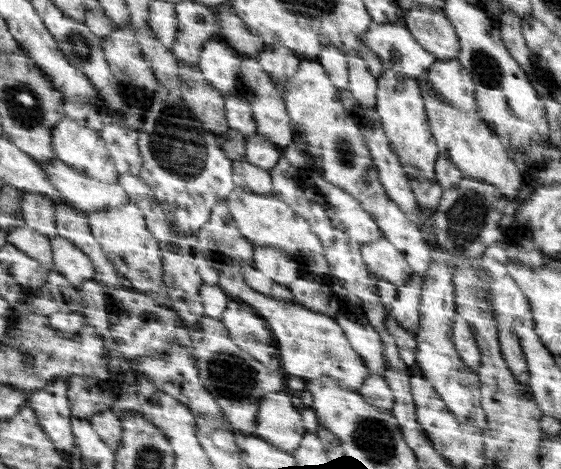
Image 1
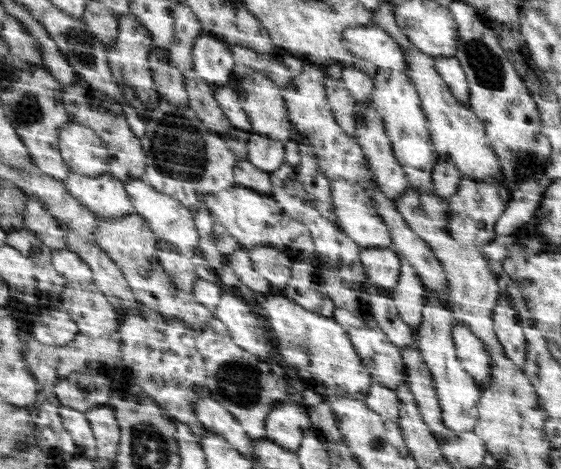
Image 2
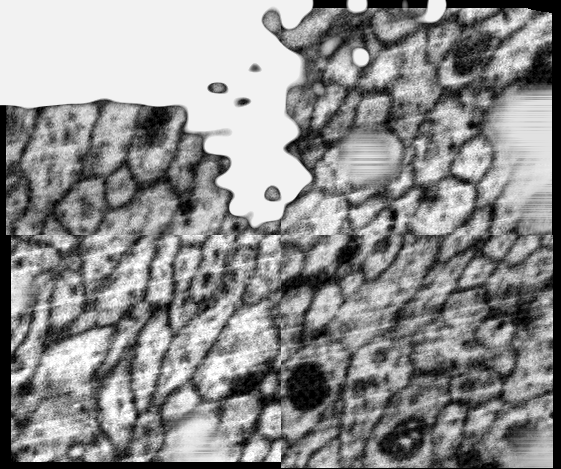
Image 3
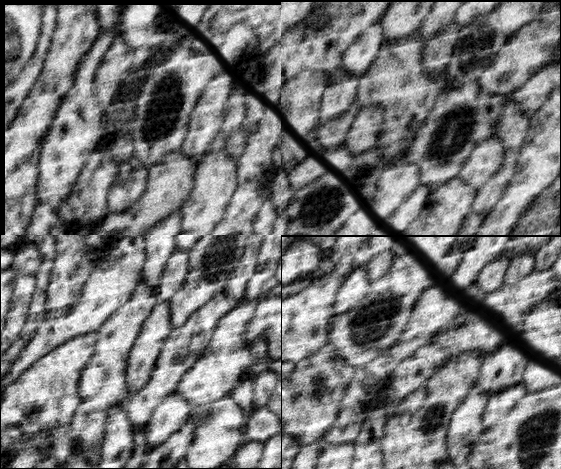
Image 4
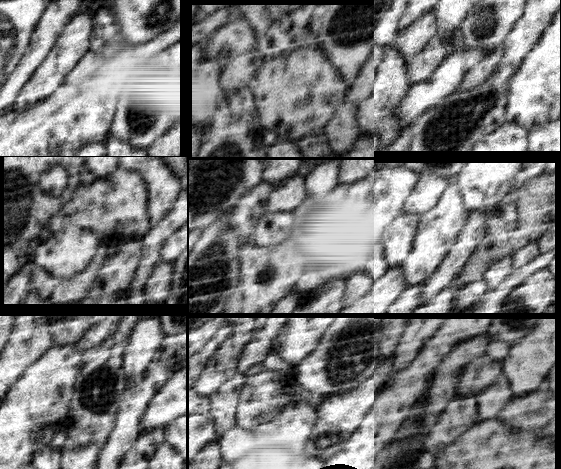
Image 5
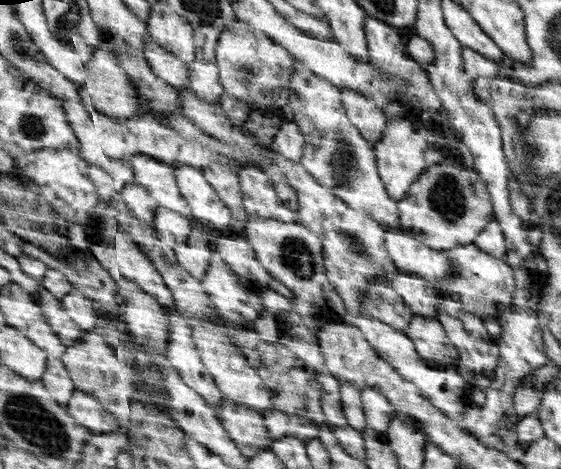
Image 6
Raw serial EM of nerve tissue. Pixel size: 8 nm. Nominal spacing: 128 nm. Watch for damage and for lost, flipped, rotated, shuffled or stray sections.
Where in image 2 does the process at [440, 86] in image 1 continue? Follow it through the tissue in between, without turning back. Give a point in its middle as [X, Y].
[451, 71]

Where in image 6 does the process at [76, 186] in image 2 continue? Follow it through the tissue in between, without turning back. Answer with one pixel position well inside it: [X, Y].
[122, 249]

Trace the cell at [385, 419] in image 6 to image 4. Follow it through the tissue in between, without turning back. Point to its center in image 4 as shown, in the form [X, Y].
[218, 426]

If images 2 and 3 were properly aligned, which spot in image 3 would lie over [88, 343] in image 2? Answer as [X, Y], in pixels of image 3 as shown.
[464, 342]

